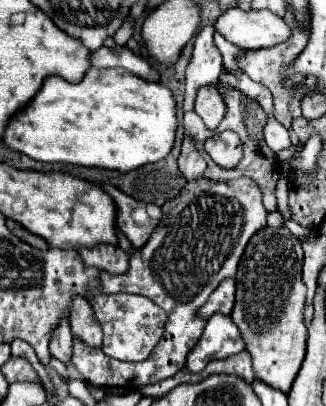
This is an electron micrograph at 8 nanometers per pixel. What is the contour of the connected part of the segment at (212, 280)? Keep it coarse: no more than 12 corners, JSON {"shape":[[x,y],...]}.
{"shape":[[251,178],[191,180],[105,292],[167,312],[143,362],[73,340],[93,386],[137,390],[185,368],[197,310],[267,226]]}

